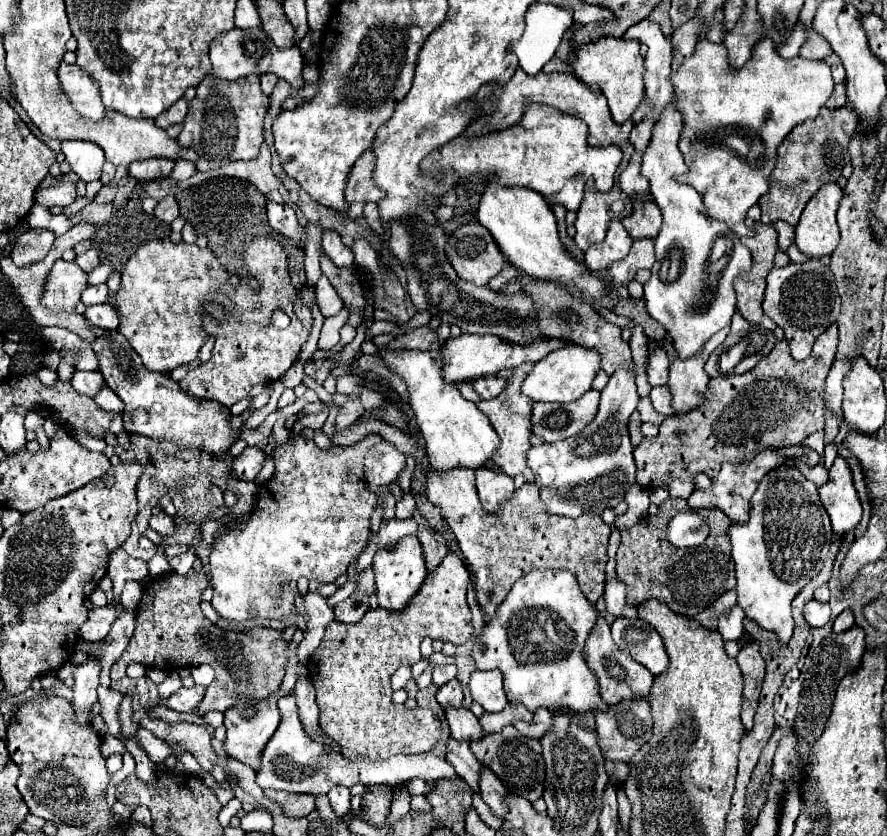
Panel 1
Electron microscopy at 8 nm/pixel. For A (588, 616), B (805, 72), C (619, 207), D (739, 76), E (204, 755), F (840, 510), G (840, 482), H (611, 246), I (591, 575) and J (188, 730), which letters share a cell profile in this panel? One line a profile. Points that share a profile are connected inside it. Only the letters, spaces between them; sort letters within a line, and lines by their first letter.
A
B D
C
E J
F G
H
I

